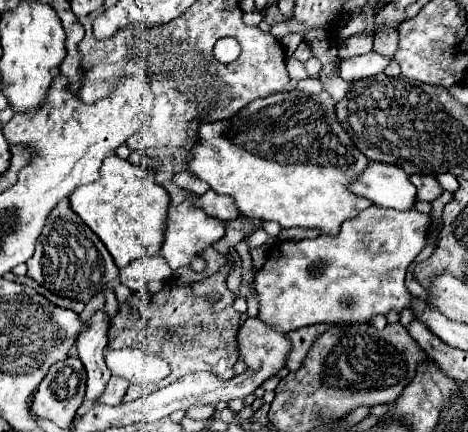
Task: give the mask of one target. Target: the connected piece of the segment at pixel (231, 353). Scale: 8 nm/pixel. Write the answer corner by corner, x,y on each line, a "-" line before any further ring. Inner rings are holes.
169,282
157,294
151,292
135,292
131,302
119,306
119,314
113,318
109,328
109,350
115,348
139,348
159,358
167,360
171,366
171,374
149,386
131,386
127,392
127,402
147,396
159,388
165,388
185,374
193,374
197,370
207,370
221,380
233,378
233,364
237,362
237,344
235,334
239,330
239,312
233,306
227,306
219,314
209,312
206,296
196,297
191,294
189,286
177,286

